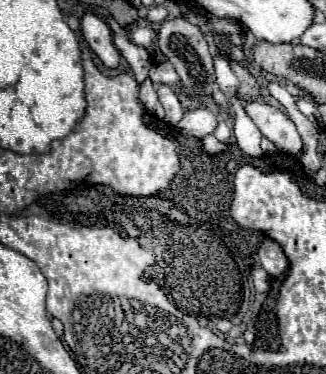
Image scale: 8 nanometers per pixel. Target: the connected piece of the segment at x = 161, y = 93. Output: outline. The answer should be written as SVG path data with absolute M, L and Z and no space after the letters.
M160 85L158 87L158 99L160 99L160 103L162 103L162 107L164 107L164 111L166 111L166 121L168 123L178 123L180 121L180 117L182 117L182 105L180 105L180 101L178 101L178 97L174 95L174 91L172 91L172 87L170 85Z

